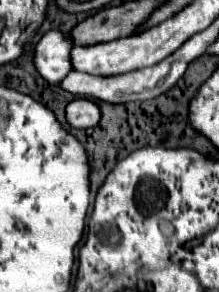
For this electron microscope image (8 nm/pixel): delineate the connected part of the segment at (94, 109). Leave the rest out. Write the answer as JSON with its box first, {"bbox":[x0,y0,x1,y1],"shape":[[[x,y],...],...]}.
{"bbox":[66,98,100,128],"shape":[[[76,98],[66,106],[66,120],[74,128],[90,128],[100,122],[100,106],[90,98]]]}

